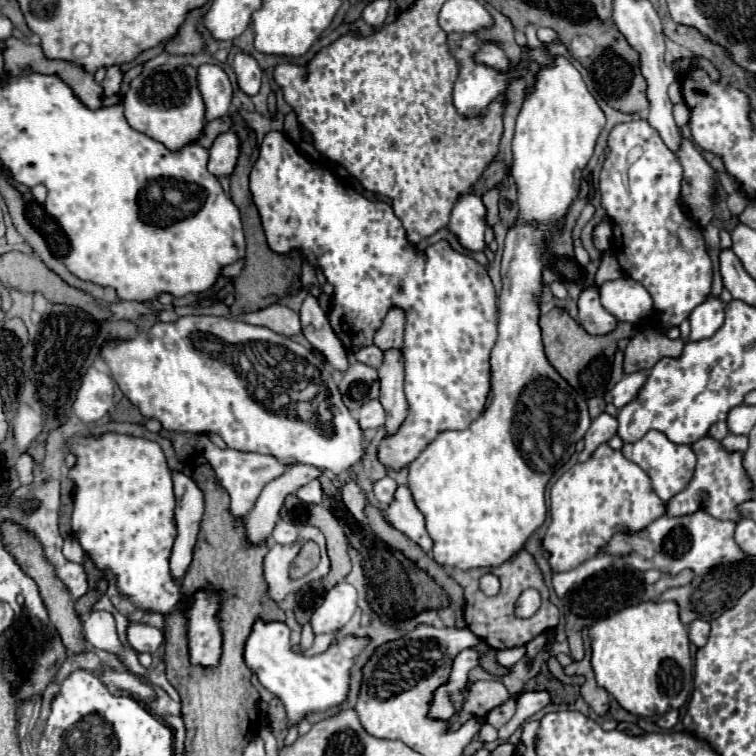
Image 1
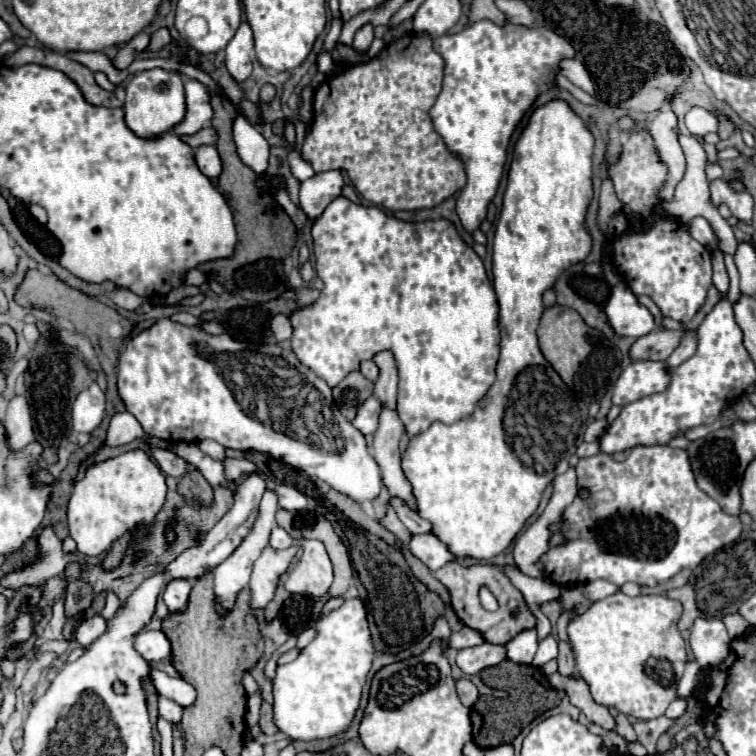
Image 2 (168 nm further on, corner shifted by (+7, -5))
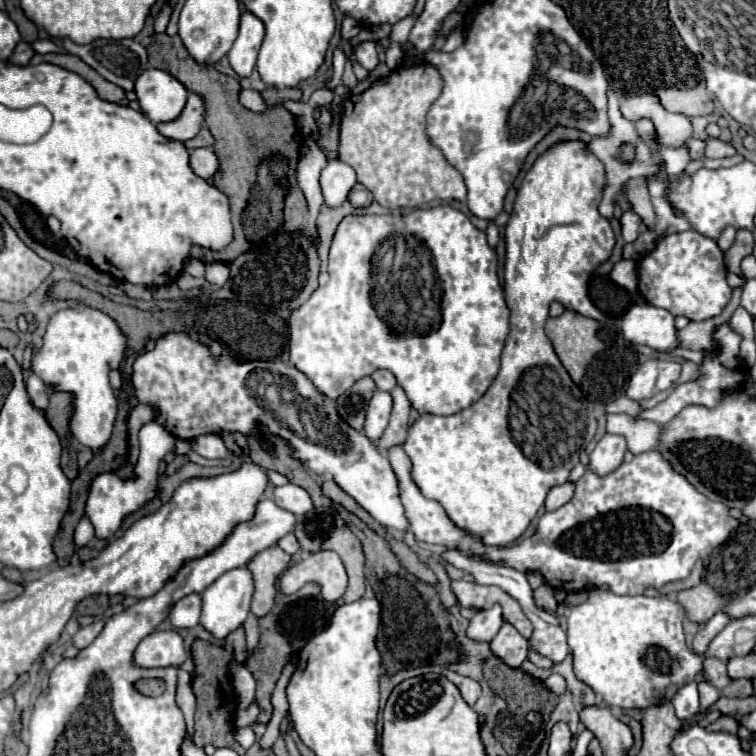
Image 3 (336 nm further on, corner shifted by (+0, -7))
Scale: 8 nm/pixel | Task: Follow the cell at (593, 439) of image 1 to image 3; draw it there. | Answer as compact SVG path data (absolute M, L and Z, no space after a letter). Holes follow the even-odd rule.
M563 483L563 485L557 485L549 491L547 499L545 499L545 511L555 511L559 509L561 505L565 505L575 493L575 487L573 483Z

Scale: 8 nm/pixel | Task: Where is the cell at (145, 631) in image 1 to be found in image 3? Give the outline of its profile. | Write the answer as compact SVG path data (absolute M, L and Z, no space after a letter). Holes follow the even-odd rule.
M153 631L147 635L133 653L133 663L145 669L179 667L187 659L183 639L177 631Z

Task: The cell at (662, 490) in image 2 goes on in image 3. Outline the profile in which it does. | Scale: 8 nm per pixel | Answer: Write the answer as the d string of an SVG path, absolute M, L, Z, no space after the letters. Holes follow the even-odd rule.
M403 447L389 449L387 457L399 479L401 501L417 541L457 549L459 553L475 561L507 563L509 567L523 573L539 571L547 585L563 589L567 593L581 589L587 591L599 585L607 585L617 595L641 595L641 591L649 587L661 589L665 583L685 579L691 573L695 561L707 557L715 547L725 543L729 533L739 525L739 521L727 513L727 507L723 503L715 503L703 497L683 475L673 471L671 465L657 451L647 451L635 455L631 463L621 463L619 469L605 477L599 477L593 471L585 471L585 475L575 485L573 499L557 511L545 513L539 519L539 525L531 537L509 547L489 547L483 545L479 537L467 533L465 529L459 529L437 501L429 501L421 495L419 487L411 479L411 459L403 451Z

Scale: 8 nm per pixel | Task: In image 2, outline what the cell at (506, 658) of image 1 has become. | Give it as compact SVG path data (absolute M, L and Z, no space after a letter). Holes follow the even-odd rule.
M528 629L522 631L520 635L516 635L508 645L506 645L506 657L514 663L532 663L532 657L536 653L538 641L536 641L536 631Z

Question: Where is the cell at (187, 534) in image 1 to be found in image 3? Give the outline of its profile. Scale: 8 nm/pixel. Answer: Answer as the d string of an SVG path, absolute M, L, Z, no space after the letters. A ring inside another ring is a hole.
M189 595L175 603L169 619L171 619L173 627L187 629L187 627L195 627L199 623L199 615L201 615L201 597Z

